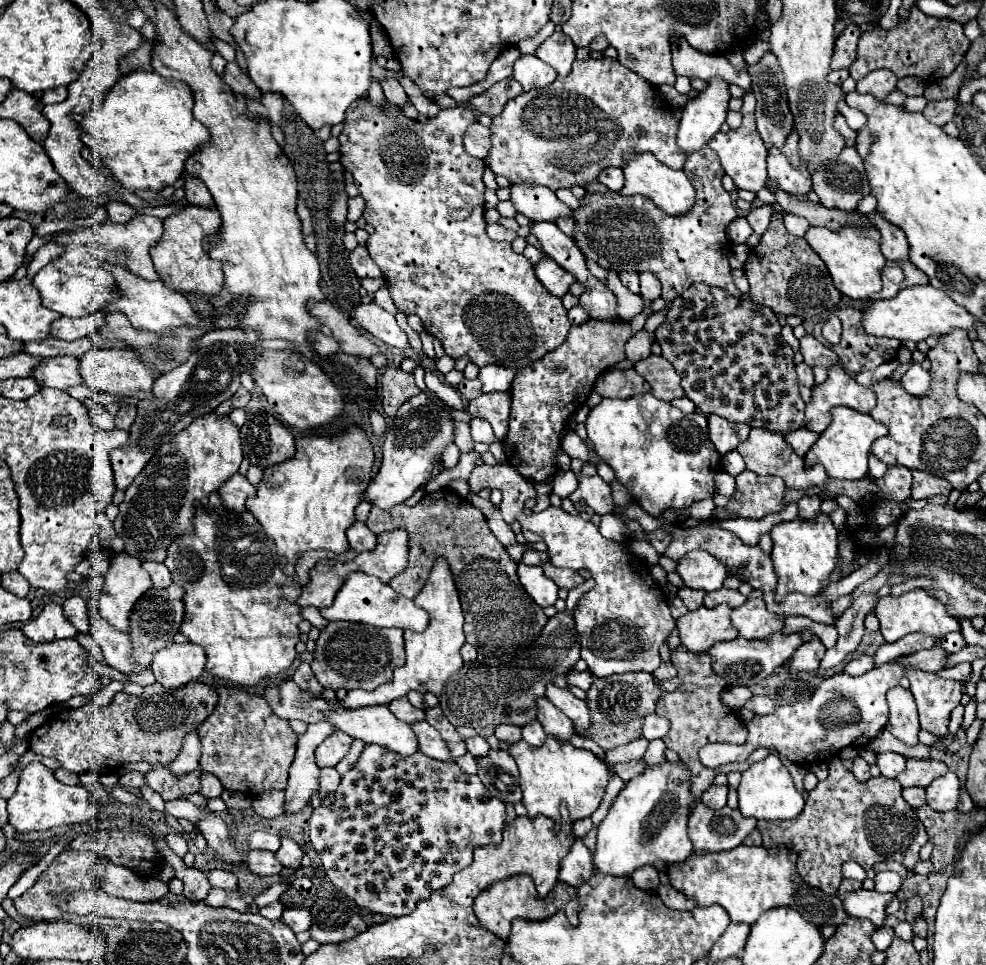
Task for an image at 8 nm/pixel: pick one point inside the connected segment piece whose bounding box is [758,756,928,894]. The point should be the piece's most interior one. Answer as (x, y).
(868, 822)

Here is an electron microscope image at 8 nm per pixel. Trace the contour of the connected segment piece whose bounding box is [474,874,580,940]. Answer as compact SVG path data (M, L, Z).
M516 874L516 876L508 876L504 880L494 882L490 888L486 888L484 892L480 892L480 896L476 896L474 900L474 914L480 922L480 926L484 926L486 930L494 932L496 936L500 936L502 940L508 938L510 934L510 922L514 918L526 918L526 920L544 920L552 914L556 914L558 910L564 910L570 924L576 926L578 924L578 910L580 910L580 900L578 900L578 890L574 886L568 888L560 888L560 884L556 884L556 892L550 892L546 898L540 898L534 882L530 876L526 874Z

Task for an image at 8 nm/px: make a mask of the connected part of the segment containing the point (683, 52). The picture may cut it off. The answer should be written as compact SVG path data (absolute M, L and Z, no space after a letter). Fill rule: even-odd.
M672 34L672 64L678 76L696 76L700 80L710 80L712 76L724 78L728 84L738 84L744 90L750 90L750 76L746 70L736 72L732 64L724 56L710 56L704 52L696 52L682 38Z

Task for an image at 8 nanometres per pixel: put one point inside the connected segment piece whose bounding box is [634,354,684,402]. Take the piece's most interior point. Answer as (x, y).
(665, 383)

